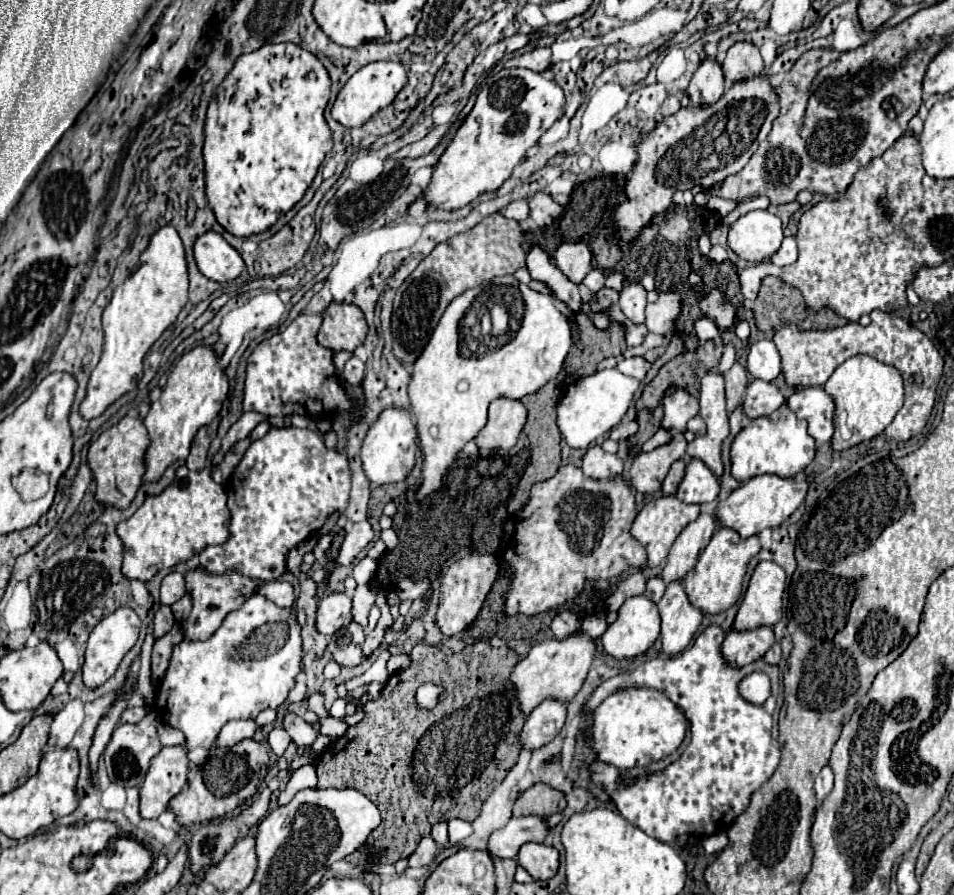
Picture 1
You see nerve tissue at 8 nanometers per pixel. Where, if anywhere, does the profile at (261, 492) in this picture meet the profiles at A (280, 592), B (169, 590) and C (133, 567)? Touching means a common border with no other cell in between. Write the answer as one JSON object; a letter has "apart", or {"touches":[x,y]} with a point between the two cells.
{"A":{"touches":[271,580]},"B":"apart","C":{"touches":[227,527]}}

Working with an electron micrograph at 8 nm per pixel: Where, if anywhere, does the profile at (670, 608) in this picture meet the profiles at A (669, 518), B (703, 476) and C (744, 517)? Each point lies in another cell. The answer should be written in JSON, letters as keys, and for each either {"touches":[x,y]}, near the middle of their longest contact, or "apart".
{"A":"apart","B":"apart","C":"apart"}

